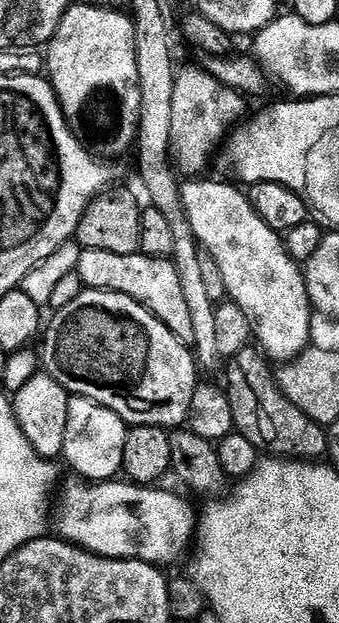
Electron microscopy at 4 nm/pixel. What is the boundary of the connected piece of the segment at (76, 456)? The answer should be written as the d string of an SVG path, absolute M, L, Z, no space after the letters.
M71 396L69 422L65 422L65 446L62 459L72 468L76 477L88 482L114 480L123 472L125 438L129 425L113 410L84 396Z

